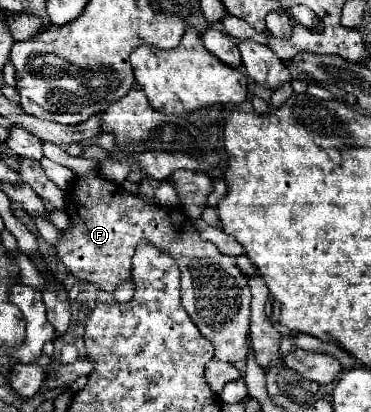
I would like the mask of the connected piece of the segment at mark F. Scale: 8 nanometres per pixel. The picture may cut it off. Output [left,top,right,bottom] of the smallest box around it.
[56,175,250,363]

